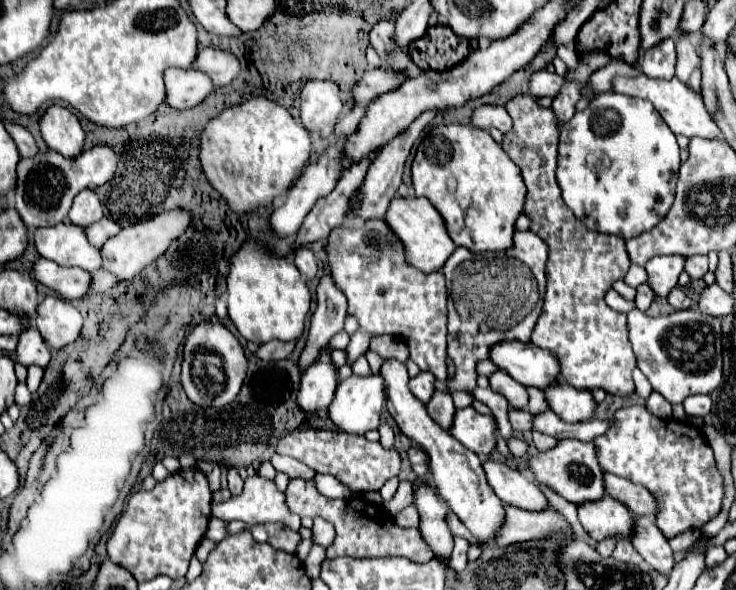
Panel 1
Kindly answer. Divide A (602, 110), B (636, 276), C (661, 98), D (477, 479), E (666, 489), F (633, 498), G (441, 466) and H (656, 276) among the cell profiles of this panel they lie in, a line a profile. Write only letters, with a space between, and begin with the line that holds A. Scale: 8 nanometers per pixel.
A
B
C
D G
E
F
H

